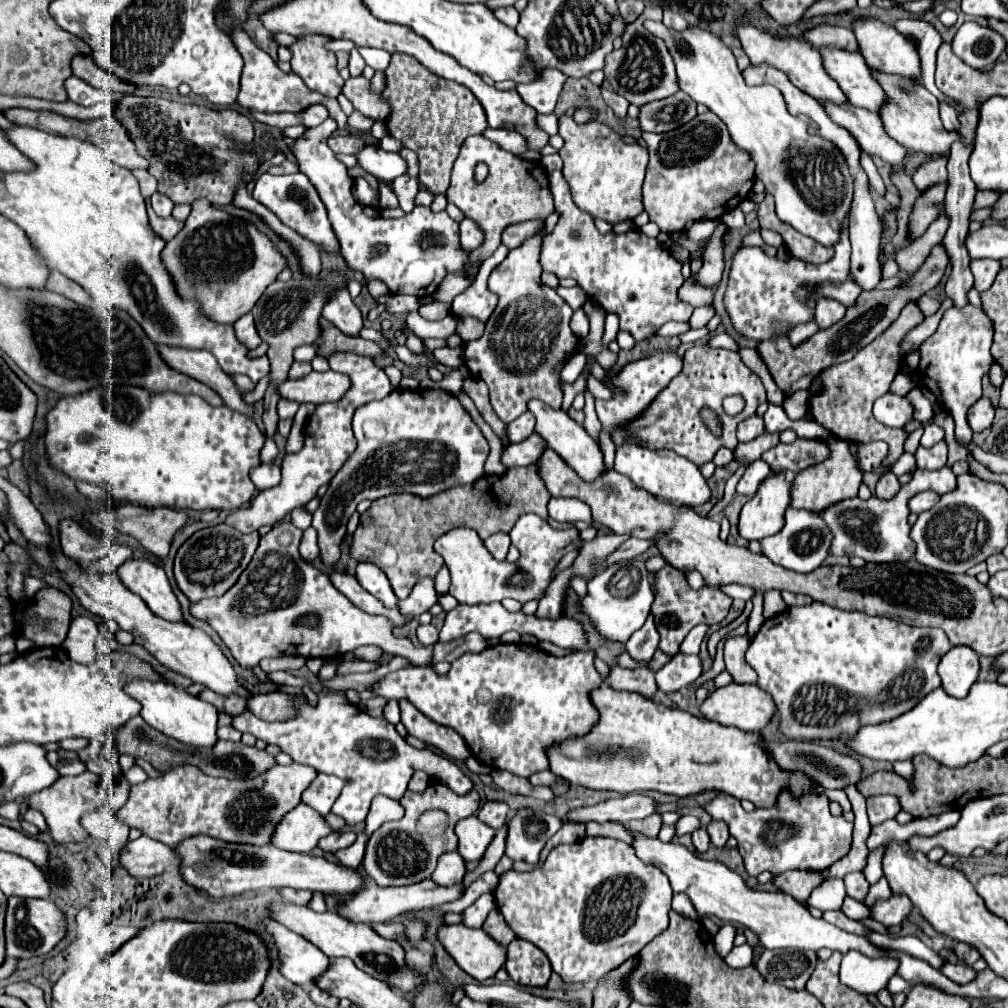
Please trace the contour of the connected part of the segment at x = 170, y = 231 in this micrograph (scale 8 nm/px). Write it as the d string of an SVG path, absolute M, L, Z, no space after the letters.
M149 198L145 200L147 213L149 217L150 228L154 230L156 236L160 236L162 240L172 240L180 230L182 230L182 222L174 220L172 216L168 218L160 218L160 216L154 216L154 211L152 210Z

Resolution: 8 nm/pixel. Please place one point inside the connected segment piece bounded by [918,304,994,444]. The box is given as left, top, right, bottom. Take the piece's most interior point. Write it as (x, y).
(957, 355)

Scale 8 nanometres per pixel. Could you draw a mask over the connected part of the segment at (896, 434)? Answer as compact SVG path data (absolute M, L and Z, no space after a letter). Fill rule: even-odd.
M908 302L904 310L900 312L900 318L890 326L884 334L880 334L876 340L872 340L854 360L846 364L832 366L822 372L822 390L818 394L812 394L808 400L808 412L814 422L818 422L822 428L832 432L836 438L846 440L846 442L858 442L858 444L868 444L876 440L884 440L888 444L888 456L882 460L882 472L890 472L892 464L902 456L904 452L904 440L908 438L906 430L896 430L888 428L880 422L874 420L872 416L872 404L884 396L890 390L892 380L900 372L904 352L900 348L904 336L918 324L924 322L924 314L916 306L916 302ZM830 372L830 376L826 376Z

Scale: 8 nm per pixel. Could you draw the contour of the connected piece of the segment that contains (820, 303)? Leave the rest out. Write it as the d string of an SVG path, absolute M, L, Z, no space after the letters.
M820 298L820 300L816 300L816 320L818 320L820 328L828 328L836 320L840 320L842 312L846 312L846 306L842 306L834 298Z

